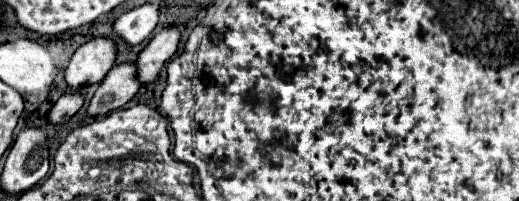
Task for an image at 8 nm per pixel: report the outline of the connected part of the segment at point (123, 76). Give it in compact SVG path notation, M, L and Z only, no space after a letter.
M135 64L113 66L89 102L89 116L107 116L113 110L123 108L139 86L141 84L135 80Z

